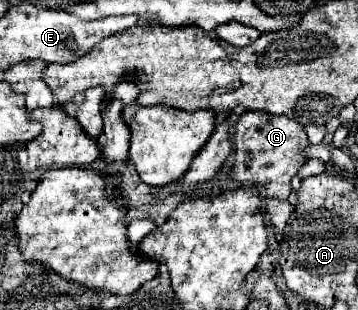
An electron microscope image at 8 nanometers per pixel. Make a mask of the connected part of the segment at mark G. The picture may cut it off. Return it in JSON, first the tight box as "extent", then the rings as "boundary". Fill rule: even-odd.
{"extent":[231,111,309,201],"boundary":[[[247,111],[239,117],[235,125],[235,167],[231,177],[243,185],[257,187],[265,197],[275,197],[285,201],[291,193],[291,179],[297,175],[299,167],[305,163],[303,149],[309,139],[303,125],[285,117],[271,115],[265,111]]]}

